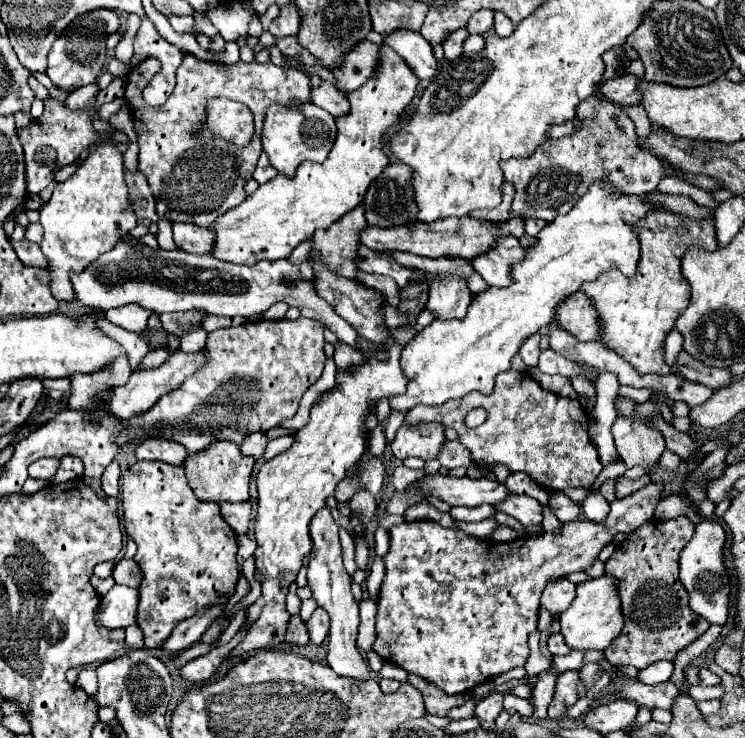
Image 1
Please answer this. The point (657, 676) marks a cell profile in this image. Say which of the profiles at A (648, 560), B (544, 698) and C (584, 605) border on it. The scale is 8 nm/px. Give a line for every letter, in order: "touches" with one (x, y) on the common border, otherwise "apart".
A: touches (656, 661)
B: apart
C: apart

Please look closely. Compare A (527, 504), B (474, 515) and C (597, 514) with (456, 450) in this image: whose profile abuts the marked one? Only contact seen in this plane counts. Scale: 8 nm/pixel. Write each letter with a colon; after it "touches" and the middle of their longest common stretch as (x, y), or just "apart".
A: apart
B: apart
C: apart

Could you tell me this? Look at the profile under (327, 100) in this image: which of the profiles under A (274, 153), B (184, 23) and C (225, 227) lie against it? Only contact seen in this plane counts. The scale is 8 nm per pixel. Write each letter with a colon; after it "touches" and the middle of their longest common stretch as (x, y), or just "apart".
A: touches (322, 109)
B: apart
C: touches (348, 108)

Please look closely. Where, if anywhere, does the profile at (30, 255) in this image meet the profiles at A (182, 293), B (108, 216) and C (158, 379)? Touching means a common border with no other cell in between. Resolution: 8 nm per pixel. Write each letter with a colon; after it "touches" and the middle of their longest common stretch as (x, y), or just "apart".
A: apart
B: touches (44, 256)
C: apart

